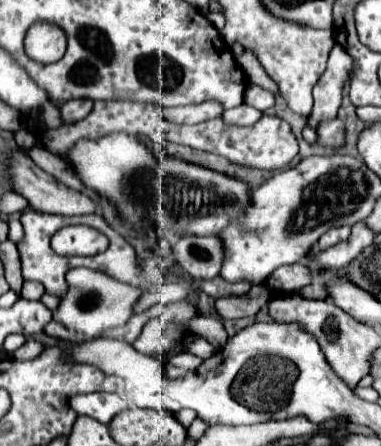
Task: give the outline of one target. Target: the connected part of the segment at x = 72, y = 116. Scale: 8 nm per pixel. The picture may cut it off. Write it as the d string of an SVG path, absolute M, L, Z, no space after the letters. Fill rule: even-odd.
M77 98L77 100L65 102L65 106L61 108L61 116L65 122L77 122L77 120L83 120L91 110L93 110L93 100Z

